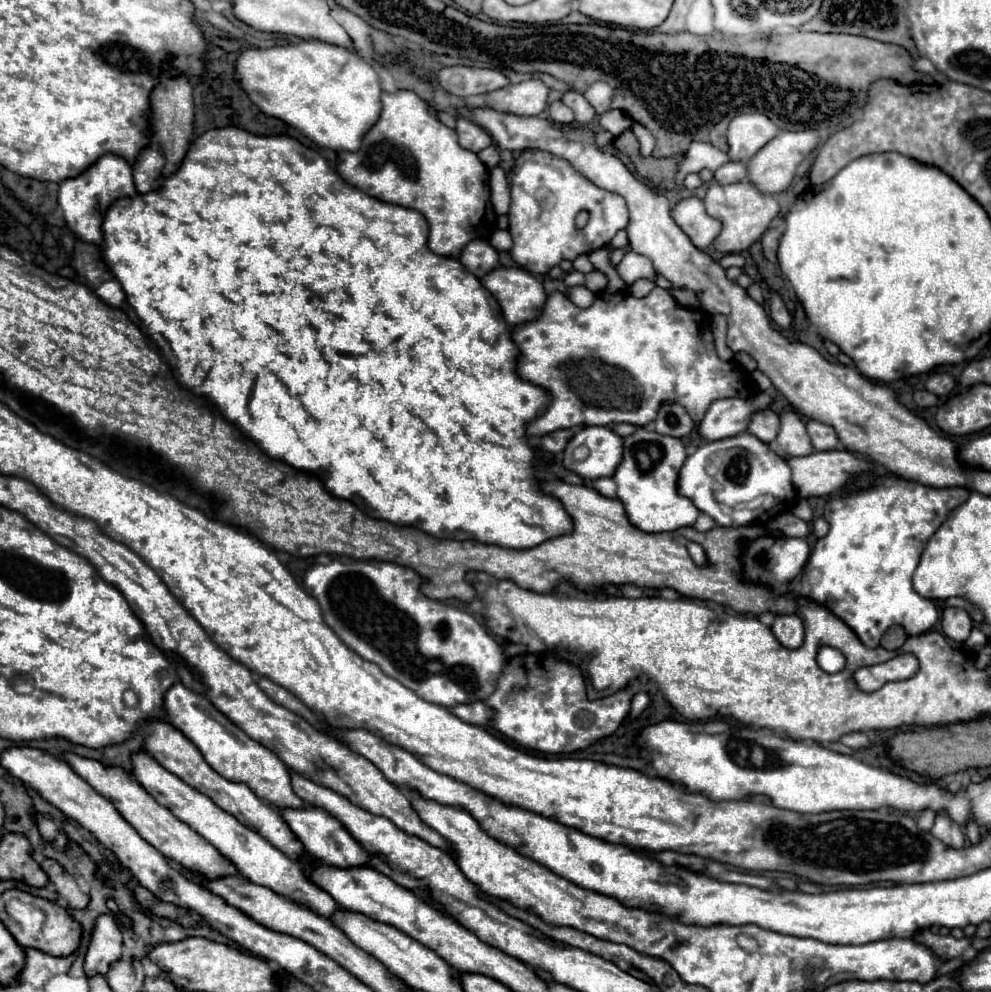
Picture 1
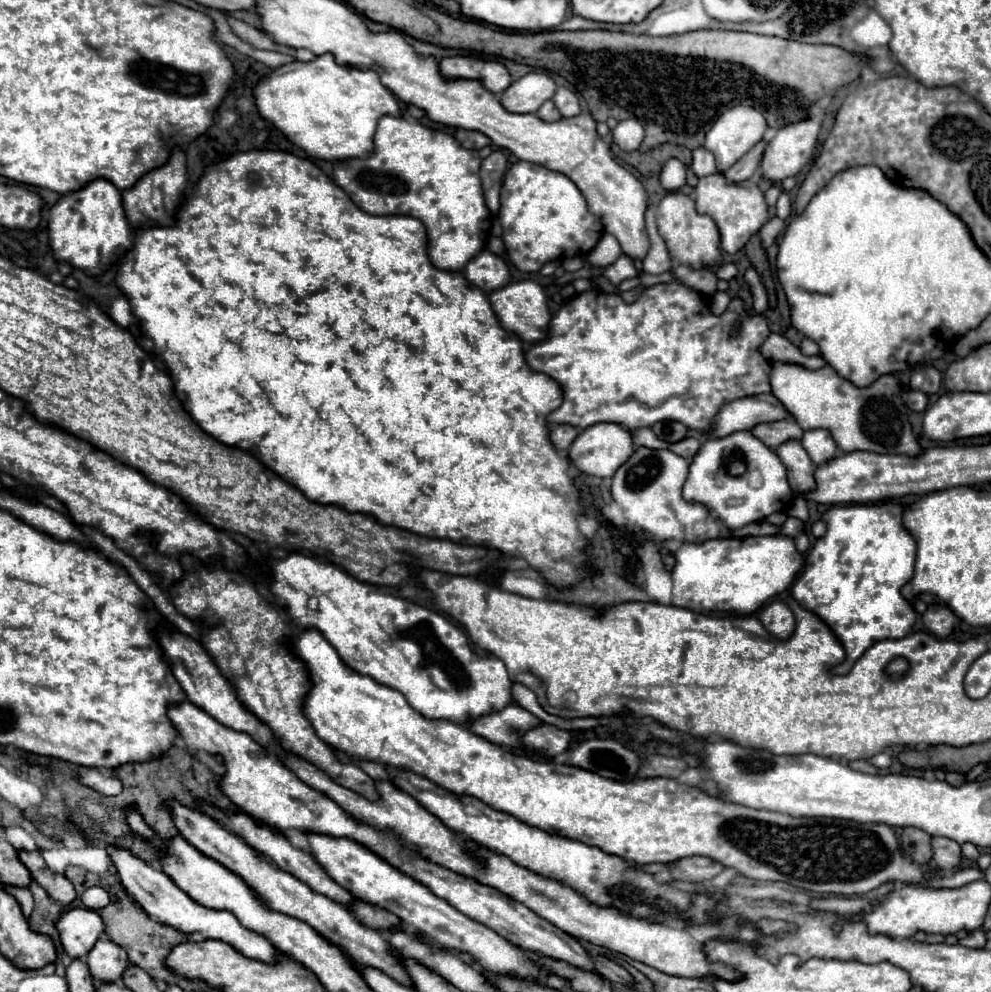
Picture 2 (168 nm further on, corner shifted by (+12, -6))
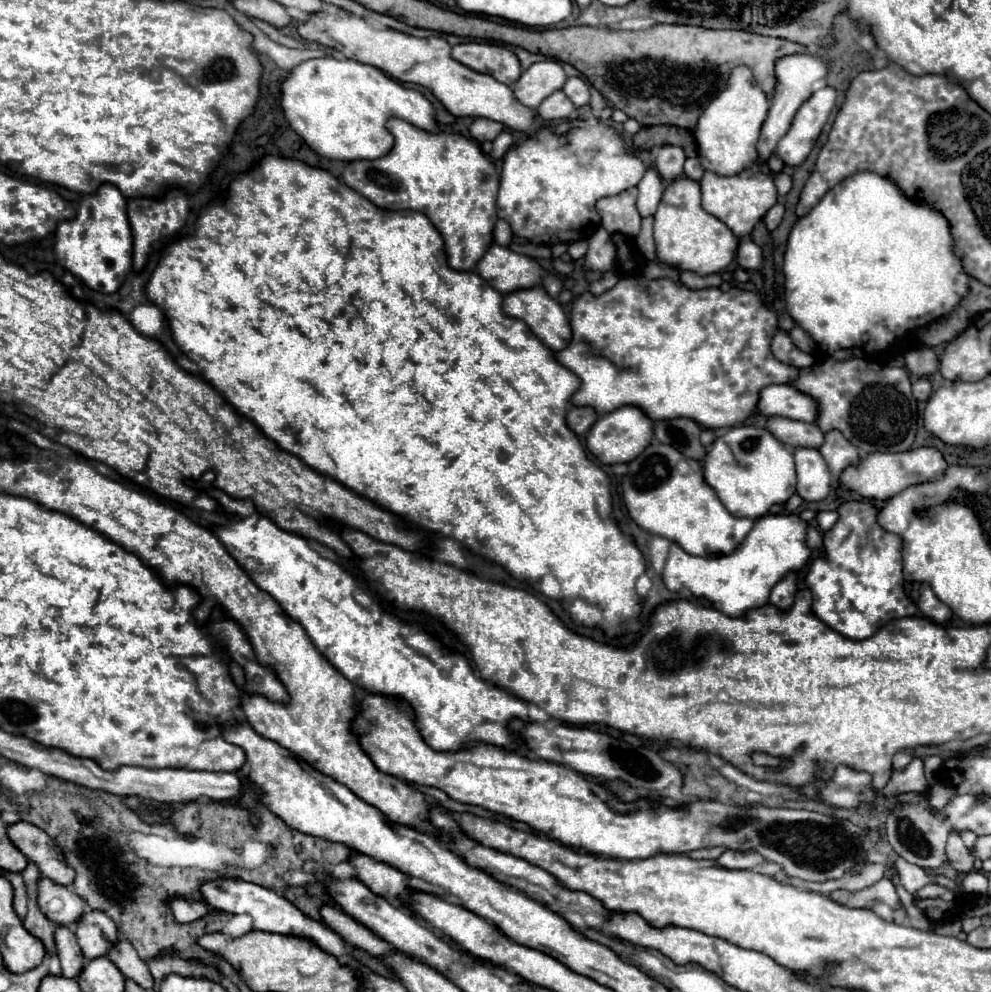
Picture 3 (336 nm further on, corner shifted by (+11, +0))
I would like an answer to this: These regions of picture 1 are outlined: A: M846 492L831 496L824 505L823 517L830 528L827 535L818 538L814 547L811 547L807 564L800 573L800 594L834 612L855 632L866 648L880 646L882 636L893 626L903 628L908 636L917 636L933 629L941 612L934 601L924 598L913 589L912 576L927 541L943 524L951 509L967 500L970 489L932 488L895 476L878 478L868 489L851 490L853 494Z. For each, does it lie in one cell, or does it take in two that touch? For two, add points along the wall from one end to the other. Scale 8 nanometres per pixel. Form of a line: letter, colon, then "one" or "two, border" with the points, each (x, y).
A: one

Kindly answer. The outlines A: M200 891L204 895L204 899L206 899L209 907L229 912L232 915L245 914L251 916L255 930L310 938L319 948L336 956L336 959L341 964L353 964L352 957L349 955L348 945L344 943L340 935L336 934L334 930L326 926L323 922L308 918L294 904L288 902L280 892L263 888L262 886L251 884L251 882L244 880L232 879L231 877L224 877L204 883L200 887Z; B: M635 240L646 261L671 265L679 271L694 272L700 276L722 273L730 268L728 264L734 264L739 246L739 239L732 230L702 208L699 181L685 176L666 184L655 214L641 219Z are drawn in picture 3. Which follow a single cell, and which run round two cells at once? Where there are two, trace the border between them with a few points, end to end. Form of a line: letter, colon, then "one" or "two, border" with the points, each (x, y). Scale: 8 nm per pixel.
A: one
B: two, border (653, 216), (652, 237), (655, 248), (655, 261)

